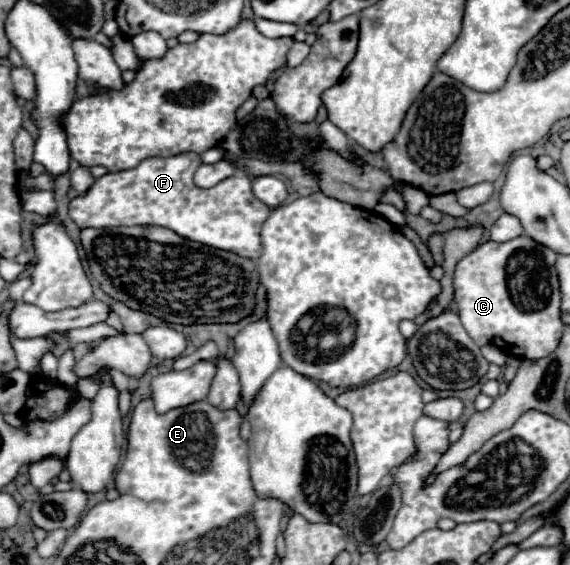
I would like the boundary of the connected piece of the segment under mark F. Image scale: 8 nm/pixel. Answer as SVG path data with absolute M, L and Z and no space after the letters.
M187 152L171 158L147 158L135 168L111 172L95 180L89 192L71 200L69 216L79 228L155 224L205 246L257 260L263 252L259 230L269 216L269 208L255 198L251 178L233 174L209 190L197 188L193 174L199 164L199 154Z

